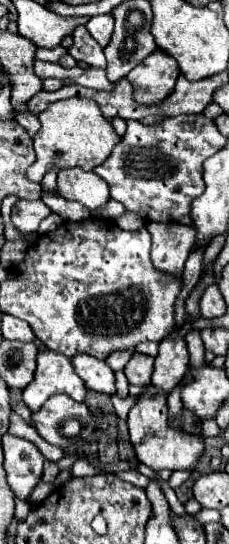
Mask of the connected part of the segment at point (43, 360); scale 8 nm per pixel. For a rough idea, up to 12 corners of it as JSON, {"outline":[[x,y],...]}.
{"outline":[[43,350],[33,382],[23,390],[29,410],[67,394],[77,402],[87,388],[71,358]]}

